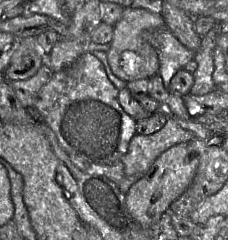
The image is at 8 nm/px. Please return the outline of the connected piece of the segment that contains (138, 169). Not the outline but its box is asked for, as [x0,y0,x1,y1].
[120,117,193,176]

